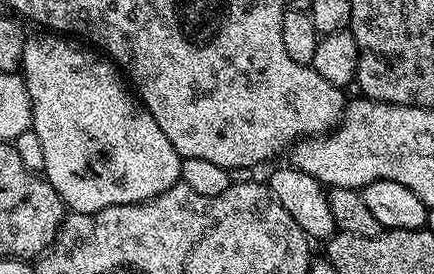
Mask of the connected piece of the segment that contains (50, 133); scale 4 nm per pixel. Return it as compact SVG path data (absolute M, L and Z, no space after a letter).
M62 35L46 36L50 37L38 37L35 41L34 38L27 40L22 56L21 72L26 78L26 86L34 108L32 133L33 136L38 136L38 149L42 152L43 167L41 166L41 168L44 170L46 180L50 181L56 187L58 194L61 195L67 210L75 213L95 213L104 207L112 207L113 205L137 205L143 201L151 201L153 197L158 197L164 191L179 184L182 175L182 158L179 157L176 147L168 139L168 135L164 135L164 131L160 129L160 123L156 119L152 119L146 106L128 88L123 74L105 56L99 55L93 48L87 47L77 40L67 39Z

